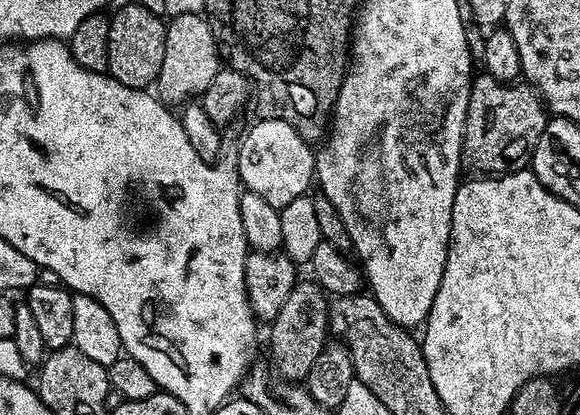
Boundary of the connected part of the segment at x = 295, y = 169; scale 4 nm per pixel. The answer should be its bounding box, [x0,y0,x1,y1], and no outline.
[234,118,316,208]

